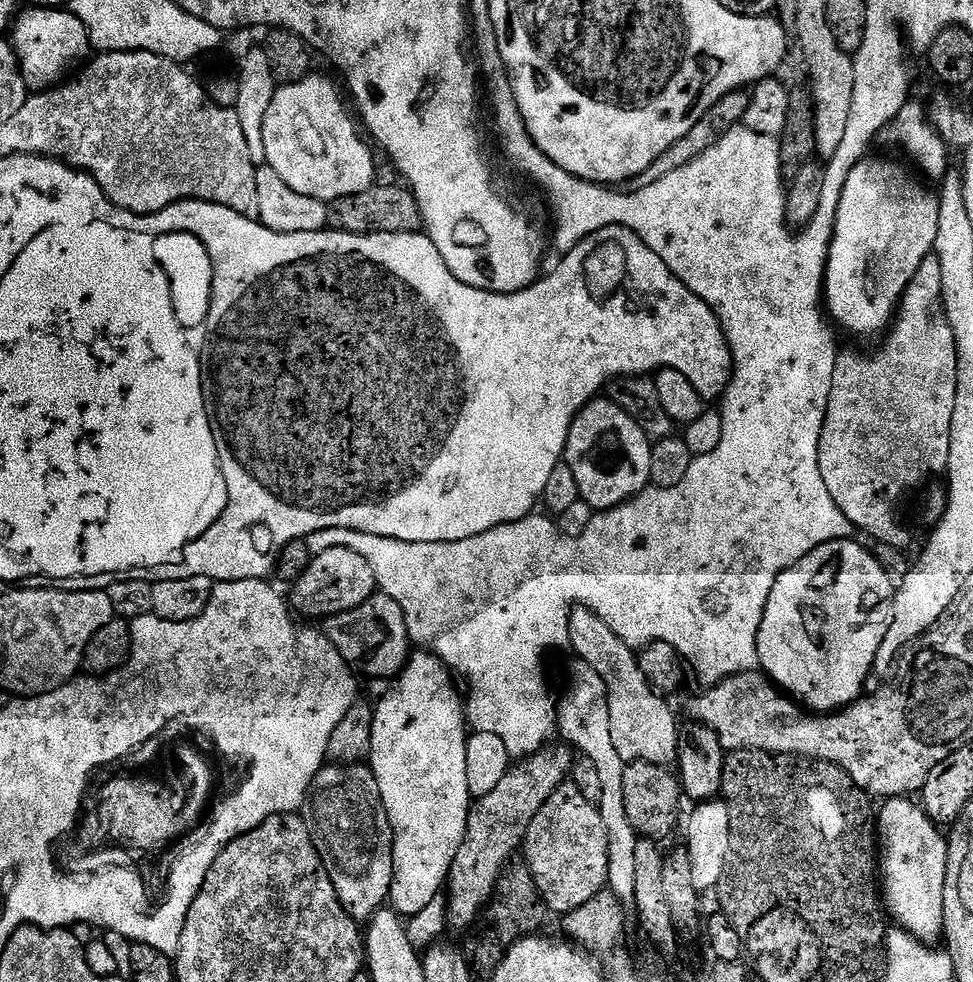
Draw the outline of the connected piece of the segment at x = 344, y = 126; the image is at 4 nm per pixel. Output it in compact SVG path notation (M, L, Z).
M309 74L293 84L277 87L274 102L270 102L270 110L266 112L262 138L266 141L267 167L272 168L290 190L331 202L357 196L373 187L377 179L376 164L368 149L369 141L362 135L350 108L348 113L335 82L316 75Z

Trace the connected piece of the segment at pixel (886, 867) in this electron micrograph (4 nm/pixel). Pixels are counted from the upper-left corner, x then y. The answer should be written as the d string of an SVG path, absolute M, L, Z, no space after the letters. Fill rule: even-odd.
M888 798L878 808L878 844L882 849L882 900L889 917L897 920L907 935L929 946L944 934L944 891L948 877L948 842L943 832L925 814L919 803L908 798Z

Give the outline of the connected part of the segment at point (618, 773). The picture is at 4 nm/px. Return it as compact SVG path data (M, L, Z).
M576 685L572 691L563 689L556 710L556 727L559 738L561 736L564 739L561 741L571 745L583 759L594 762L598 770L602 781L602 802L598 807L602 814L602 822L606 826L608 839L608 888L619 900L632 902L637 885L637 864L634 853L642 846L634 826L630 826L630 818L626 818L626 798L622 794L626 761L614 747L614 738L610 738L608 715L604 704L596 697L596 691L591 685Z

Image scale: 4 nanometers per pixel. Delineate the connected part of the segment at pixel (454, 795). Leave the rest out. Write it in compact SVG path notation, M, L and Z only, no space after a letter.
M416 650L389 683L392 685L388 693L374 704L370 767L392 827L394 874L390 904L404 918L425 910L436 896L441 895L448 871L464 841L468 812L472 809L473 797L466 780L466 750L470 735L466 727L466 704L452 683L452 673L436 655Z

